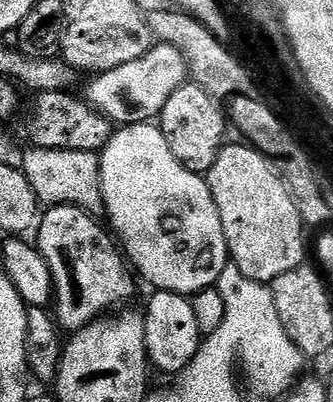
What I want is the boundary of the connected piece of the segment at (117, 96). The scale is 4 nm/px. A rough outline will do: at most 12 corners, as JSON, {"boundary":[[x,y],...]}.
{"boundary":[[155,42],[98,73],[85,99],[112,125],[151,122],[188,83],[187,58]]}

